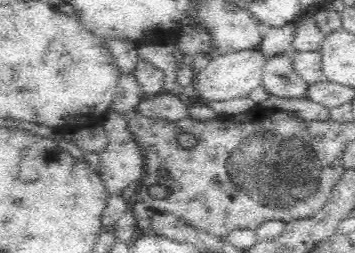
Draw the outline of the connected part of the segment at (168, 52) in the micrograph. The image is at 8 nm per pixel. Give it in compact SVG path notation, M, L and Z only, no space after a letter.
M170 41L160 43L141 44L137 47L137 57L153 66L163 70L163 85L165 93L173 93L173 85L177 84L177 68L175 56L175 43Z

